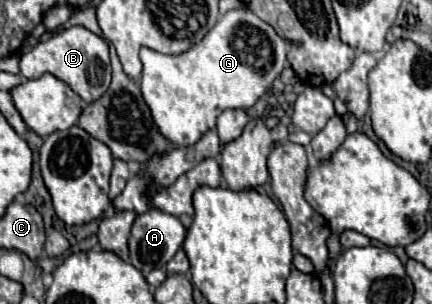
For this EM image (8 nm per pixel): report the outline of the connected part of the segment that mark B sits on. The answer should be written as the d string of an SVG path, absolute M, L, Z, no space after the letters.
M68 27L52 35L50 39L34 45L32 51L24 53L20 57L20 71L26 79L38 79L44 73L52 73L54 77L66 81L72 87L72 91L78 93L86 103L90 103L92 99L96 101L98 97L102 97L102 93L106 93L106 89L110 87L112 69L108 43L104 41L104 37L94 35L86 27Z

